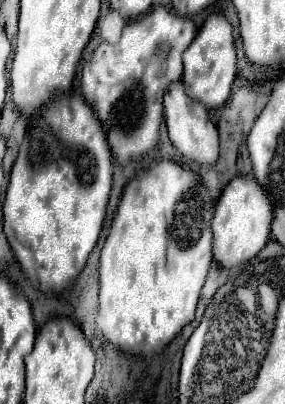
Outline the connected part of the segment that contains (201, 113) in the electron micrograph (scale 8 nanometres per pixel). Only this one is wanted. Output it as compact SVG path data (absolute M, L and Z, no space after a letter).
M172 82L164 94L164 122L170 142L186 160L194 160L198 164L214 164L218 160L218 130L214 122L208 120L208 110L186 96L182 82Z

